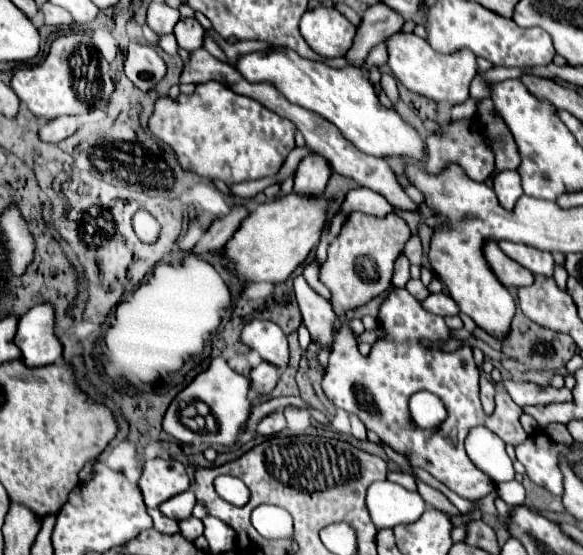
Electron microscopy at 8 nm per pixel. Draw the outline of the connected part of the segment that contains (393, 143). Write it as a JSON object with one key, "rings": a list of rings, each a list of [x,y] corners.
{"rings":[[[271,48],[267,52],[249,52],[245,56],[241,56],[235,64],[235,68],[249,80],[249,82],[271,82],[275,84],[291,102],[323,116],[325,120],[329,120],[331,124],[335,124],[339,128],[339,132],[363,154],[369,156],[377,156],[377,158],[391,158],[391,156],[407,156],[415,162],[423,162],[425,160],[425,146],[423,140],[419,136],[419,132],[407,124],[395,110],[385,108],[377,94],[375,88],[371,86],[371,82],[367,80],[367,76],[353,66],[345,66],[345,68],[331,68],[323,62],[315,62],[315,60],[305,60],[301,58],[297,52],[291,52],[289,48]]]}

